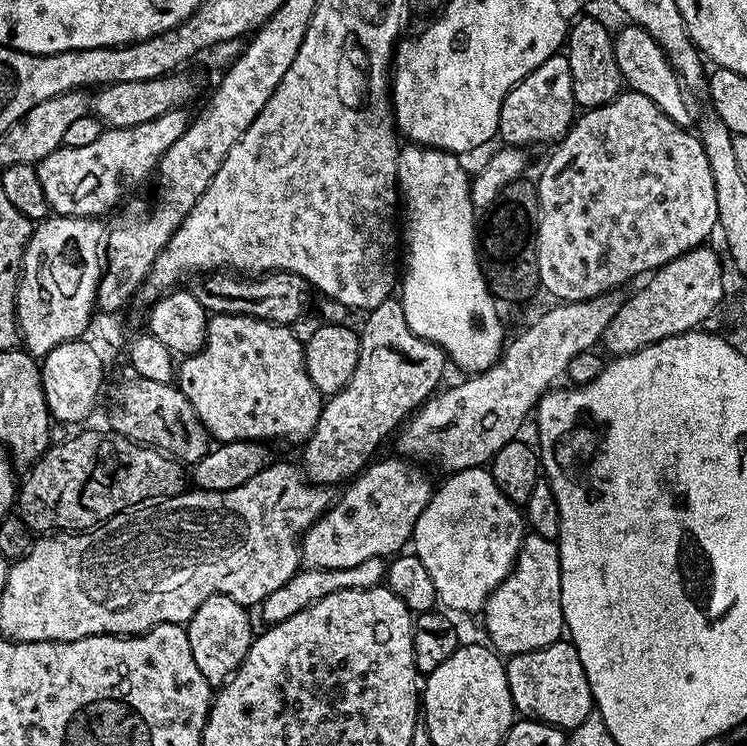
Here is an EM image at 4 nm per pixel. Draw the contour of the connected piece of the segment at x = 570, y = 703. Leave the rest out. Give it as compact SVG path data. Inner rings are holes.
M567 639L556 640L542 650L509 656L506 667L512 705L521 717L571 730L593 715L592 687L586 678L582 658L578 658L578 650Z

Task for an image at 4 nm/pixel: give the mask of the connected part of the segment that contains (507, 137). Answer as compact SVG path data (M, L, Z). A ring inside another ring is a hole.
M557 54L546 58L542 66L526 74L522 82L518 82L508 91L498 118L498 136L499 139L504 139L505 145L514 148L528 150L531 149L531 144L552 146L563 140L577 115L578 105L570 78L570 62L567 55Z

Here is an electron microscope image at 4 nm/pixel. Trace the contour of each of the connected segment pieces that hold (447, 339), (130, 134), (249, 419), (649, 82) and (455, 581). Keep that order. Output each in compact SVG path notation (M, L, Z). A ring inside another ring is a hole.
M405 143L400 149L396 159L396 182L398 185L399 195L402 197L402 204L408 207L408 273L403 273L402 288L404 284L404 293L398 296L400 305L404 308L404 313L408 319L410 330L414 334L429 340L431 344L438 344L441 350L447 356L449 361L452 360L458 367L464 371L464 374L475 374L485 372L487 368L493 368L496 361L500 359L506 347L506 335L504 336L504 324L500 321L500 316L496 313L498 301L488 289L488 280L484 276L484 268L481 267L482 260L478 255L478 216L472 207L472 186L470 183L470 172L460 165L461 157L454 152L445 152L442 148L434 148L423 144Z
M175 108L142 126L105 127L90 146L58 147L36 165L38 182L46 193L49 209L57 216L103 217L131 188L136 188L148 175L153 175L162 154L182 138L190 116L185 109Z
M219 314L218 320L224 323L224 353L212 348L211 343L206 343L192 356L183 357L178 364L179 390L186 394L190 406L194 406L209 437L225 444L235 440L307 441L320 417L322 397L306 372L303 343L287 324L272 324L269 320L234 314Z
M627 26L615 33L614 54L618 62L620 79L631 91L638 94L646 94L662 114L666 114L675 124L681 126L691 125L692 108L688 105L689 93L683 84L680 83L679 76L672 69L672 64L668 60L668 53L650 38L646 30L635 26Z
M487 467L467 468L461 472L451 473L444 485L433 491L430 502L422 514L418 514L418 522L412 531L410 541L414 555L426 566L430 578L434 581L436 597L449 613L479 613L488 595L502 583L516 563L520 546L526 535L526 520L521 509L512 503L494 482L491 471Z

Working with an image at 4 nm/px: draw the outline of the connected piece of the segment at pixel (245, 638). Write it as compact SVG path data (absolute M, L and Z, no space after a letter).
M211 596L198 606L198 610L188 621L186 627L190 638L190 650L194 650L194 662L198 662L198 670L202 670L202 678L206 678L208 683L219 686L225 680L231 678L240 668L240 663L246 658L254 639L252 632L252 620L248 617L249 609L245 605L234 602L234 598L229 596Z

